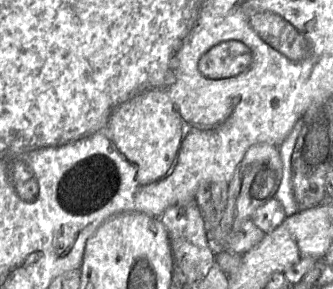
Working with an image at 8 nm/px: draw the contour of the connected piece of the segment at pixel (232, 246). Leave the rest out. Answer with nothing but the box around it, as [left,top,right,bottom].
[206,217,265,255]

